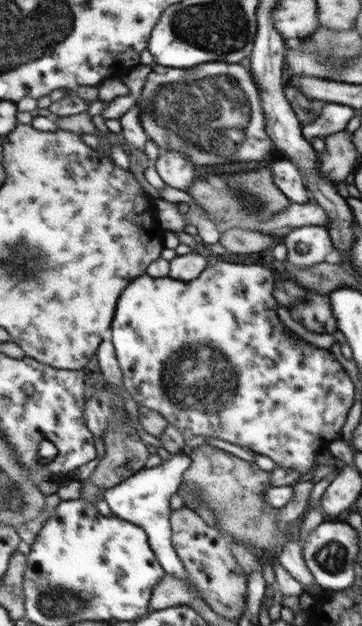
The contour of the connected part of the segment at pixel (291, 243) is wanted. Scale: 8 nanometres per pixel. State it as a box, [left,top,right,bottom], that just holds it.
[281,225,333,267]

